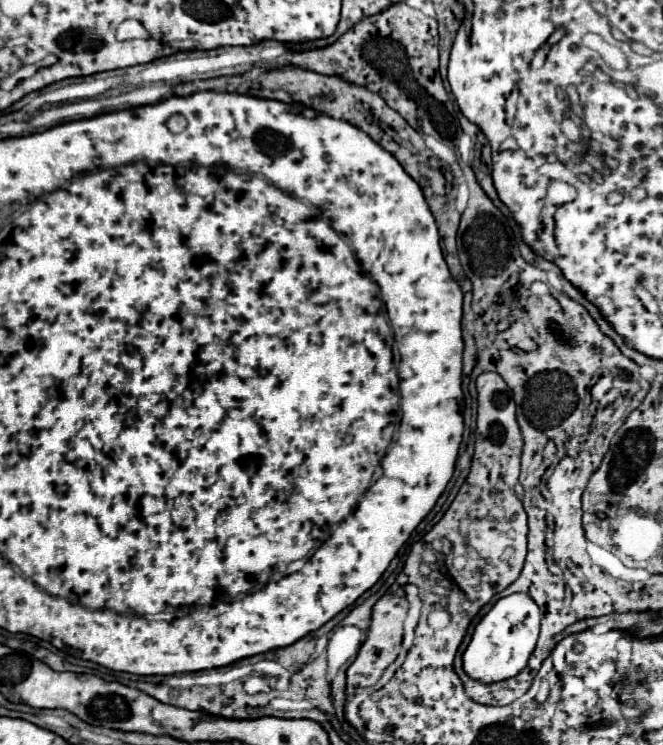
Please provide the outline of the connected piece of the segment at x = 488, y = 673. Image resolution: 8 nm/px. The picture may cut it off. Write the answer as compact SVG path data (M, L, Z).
M508 595L500 599L492 611L482 617L476 625L474 637L464 653L464 669L472 679L484 679L484 683L492 683L492 679L508 679L520 673L538 641L540 631L540 609L528 595Z

